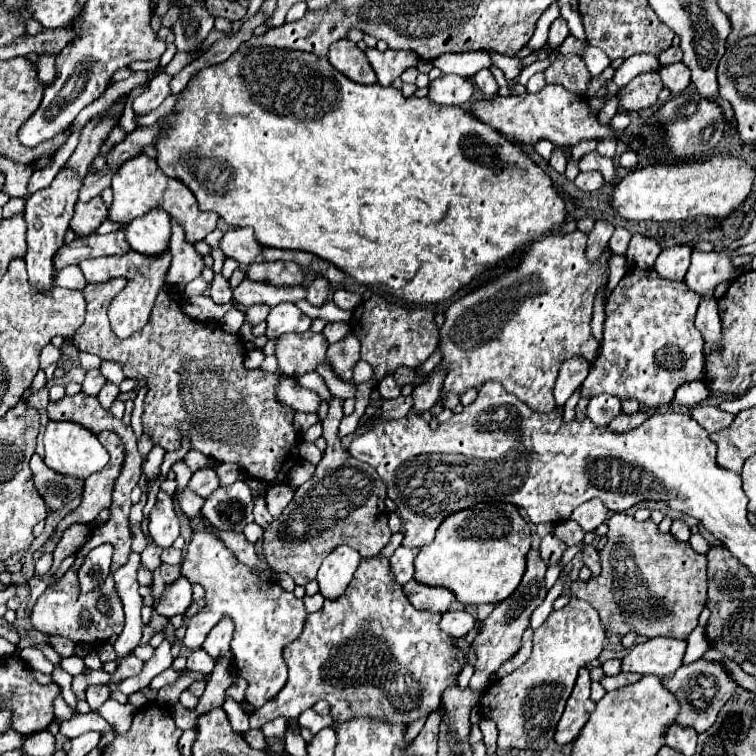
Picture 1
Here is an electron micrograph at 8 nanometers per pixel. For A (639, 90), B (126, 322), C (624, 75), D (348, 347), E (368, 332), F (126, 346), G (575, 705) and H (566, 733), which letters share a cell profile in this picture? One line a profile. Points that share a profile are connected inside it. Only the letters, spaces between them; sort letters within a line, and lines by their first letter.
A
B
C
D
E
F
G H

